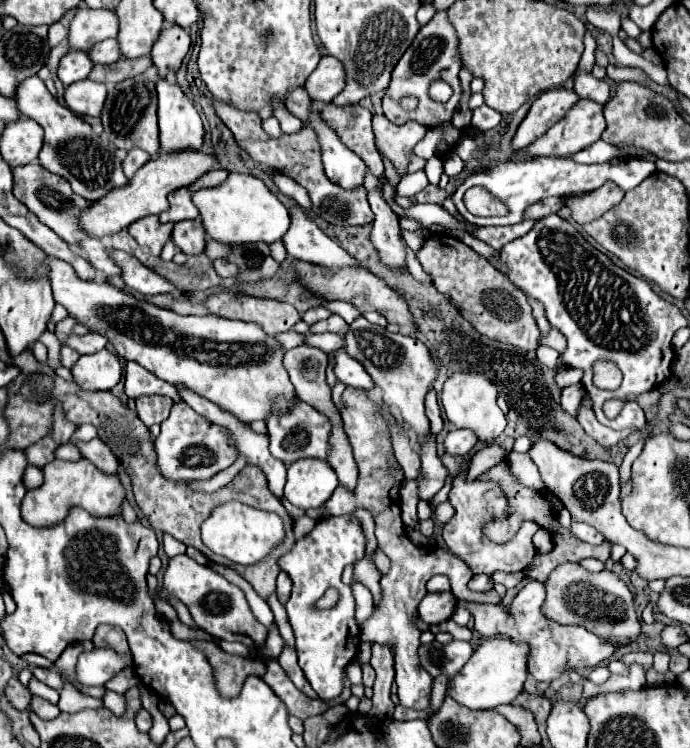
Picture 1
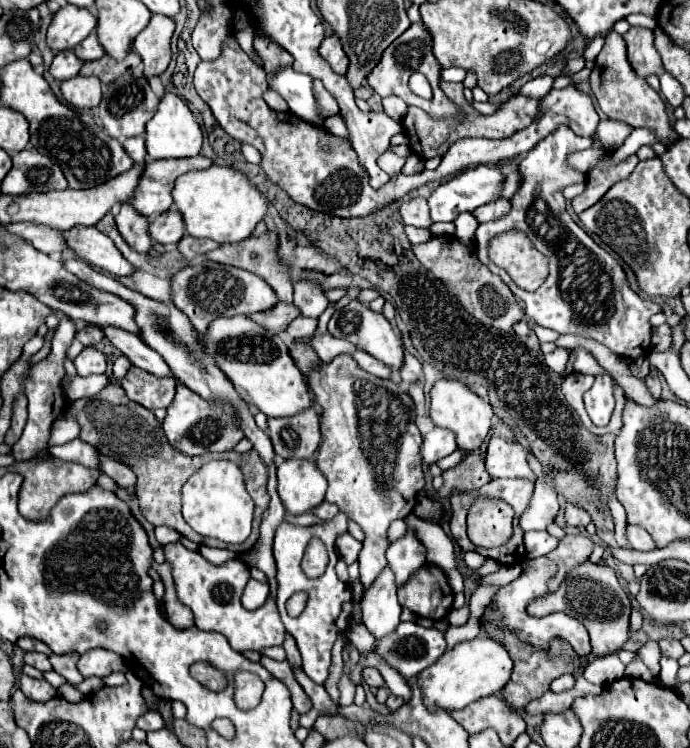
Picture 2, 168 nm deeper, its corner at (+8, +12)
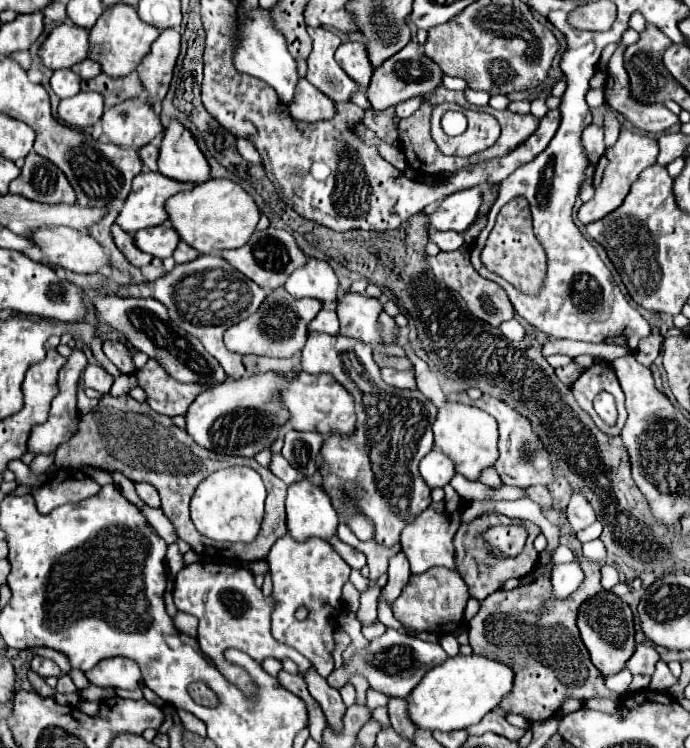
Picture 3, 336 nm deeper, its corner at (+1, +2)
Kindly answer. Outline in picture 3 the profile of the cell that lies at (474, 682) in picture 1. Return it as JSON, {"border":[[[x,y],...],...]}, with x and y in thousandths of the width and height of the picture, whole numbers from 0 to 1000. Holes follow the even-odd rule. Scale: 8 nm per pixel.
{"border":[[[664,874],[658,880],[649,880],[643,888],[626,893],[591,930],[594,963],[626,979],[655,979],[678,973],[684,968],[693,968],[704,952],[716,949],[725,936],[739,928],[742,914],[745,896],[739,890],[693,874]]]}

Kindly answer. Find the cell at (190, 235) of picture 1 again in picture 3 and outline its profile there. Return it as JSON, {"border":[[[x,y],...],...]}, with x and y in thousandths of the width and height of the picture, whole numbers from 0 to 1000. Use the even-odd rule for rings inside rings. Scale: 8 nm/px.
{"border":[[[232,299],[232,302],[220,302],[220,305],[197,310],[194,324],[206,337],[214,337],[214,340],[238,348],[252,340],[261,318],[249,302]]]}

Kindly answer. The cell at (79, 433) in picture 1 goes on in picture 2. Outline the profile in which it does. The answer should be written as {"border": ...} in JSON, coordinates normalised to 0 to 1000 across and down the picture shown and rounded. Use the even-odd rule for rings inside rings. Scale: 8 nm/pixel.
{"border":[[[97,551],[91,553],[86,561],[80,561],[77,572],[74,572],[74,588],[71,588],[71,599],[83,596],[83,594],[94,594],[103,591],[114,583],[114,567],[109,564],[109,559]]]}

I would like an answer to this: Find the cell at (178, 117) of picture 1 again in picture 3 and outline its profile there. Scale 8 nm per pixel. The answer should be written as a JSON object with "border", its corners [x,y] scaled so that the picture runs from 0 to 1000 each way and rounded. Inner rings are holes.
{"border":[[[255,158],[246,160],[238,174],[238,184],[232,193],[229,227],[261,243],[296,243],[304,238],[304,222],[287,198],[284,182],[261,166]]]}

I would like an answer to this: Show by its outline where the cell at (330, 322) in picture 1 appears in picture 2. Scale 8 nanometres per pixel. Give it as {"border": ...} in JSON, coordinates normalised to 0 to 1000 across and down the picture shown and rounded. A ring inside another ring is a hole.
{"border":[[[430,374],[425,377],[425,406],[433,409],[439,422],[462,425],[465,417],[474,412],[477,401],[459,377]]]}

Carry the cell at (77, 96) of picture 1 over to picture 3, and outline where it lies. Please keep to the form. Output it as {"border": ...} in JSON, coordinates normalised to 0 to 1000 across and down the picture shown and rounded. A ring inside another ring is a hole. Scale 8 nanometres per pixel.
{"border":[[[113,123],[107,131],[87,134],[84,155],[107,171],[125,171],[145,160],[151,150],[151,131],[142,123]]]}

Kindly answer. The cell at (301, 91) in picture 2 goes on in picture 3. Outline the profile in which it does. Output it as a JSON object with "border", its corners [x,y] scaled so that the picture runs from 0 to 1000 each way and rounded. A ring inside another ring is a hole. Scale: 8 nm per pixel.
{"border":[[[371,11],[362,16],[359,27],[354,29],[354,35],[342,35],[345,43],[345,59],[342,59],[342,72],[339,72],[339,86],[348,96],[365,99],[377,107],[383,107],[388,115],[394,115],[406,131],[409,139],[423,139],[426,128],[429,128],[429,115],[432,115],[432,91],[429,91],[429,80],[417,72],[414,67],[414,53],[412,48],[394,35],[391,21],[383,11]]]}

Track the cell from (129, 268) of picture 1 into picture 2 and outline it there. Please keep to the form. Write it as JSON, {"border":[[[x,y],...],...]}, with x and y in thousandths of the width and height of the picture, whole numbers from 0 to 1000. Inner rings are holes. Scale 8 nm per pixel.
{"border":[[[106,302],[91,310],[91,318],[97,321],[103,337],[135,358],[146,358],[167,369],[187,369],[196,364],[158,316],[143,310],[138,302]]]}

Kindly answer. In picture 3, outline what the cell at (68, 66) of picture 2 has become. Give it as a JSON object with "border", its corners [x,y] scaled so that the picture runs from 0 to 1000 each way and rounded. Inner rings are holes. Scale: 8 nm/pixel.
{"border":[[[101,91],[78,96],[75,104],[72,104],[72,115],[75,115],[78,126],[81,126],[87,134],[113,126],[113,123],[116,123],[116,110],[119,110],[119,107],[113,104],[113,99],[107,99]]]}

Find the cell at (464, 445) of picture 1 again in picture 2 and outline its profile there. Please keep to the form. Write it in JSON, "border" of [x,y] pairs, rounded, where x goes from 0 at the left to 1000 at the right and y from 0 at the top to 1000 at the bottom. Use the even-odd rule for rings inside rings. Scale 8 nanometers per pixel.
{"border":[[[628,572],[622,580],[616,580],[607,607],[616,620],[630,620],[659,602],[659,583],[654,583],[654,578],[645,572]]]}

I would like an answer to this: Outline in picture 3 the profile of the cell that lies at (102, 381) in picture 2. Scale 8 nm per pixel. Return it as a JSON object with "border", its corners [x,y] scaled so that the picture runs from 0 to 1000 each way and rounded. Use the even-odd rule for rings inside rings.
{"border":[[[177,500],[168,505],[159,519],[159,529],[177,529],[187,524],[190,519],[200,516],[197,503],[194,500]]]}

